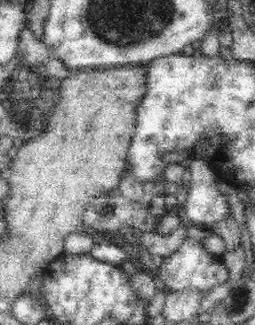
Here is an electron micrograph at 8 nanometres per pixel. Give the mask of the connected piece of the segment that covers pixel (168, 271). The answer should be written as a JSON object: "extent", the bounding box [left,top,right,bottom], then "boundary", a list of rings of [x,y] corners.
{"extent":[159,238,229,300],"boundary":[[[186,238],[184,244],[174,253],[162,254],[162,264],[159,269],[164,290],[180,296],[184,293],[196,293],[196,299],[201,300],[212,290],[223,288],[224,283],[228,283],[229,274],[222,261],[222,255],[208,252],[202,246],[202,242]]]}

